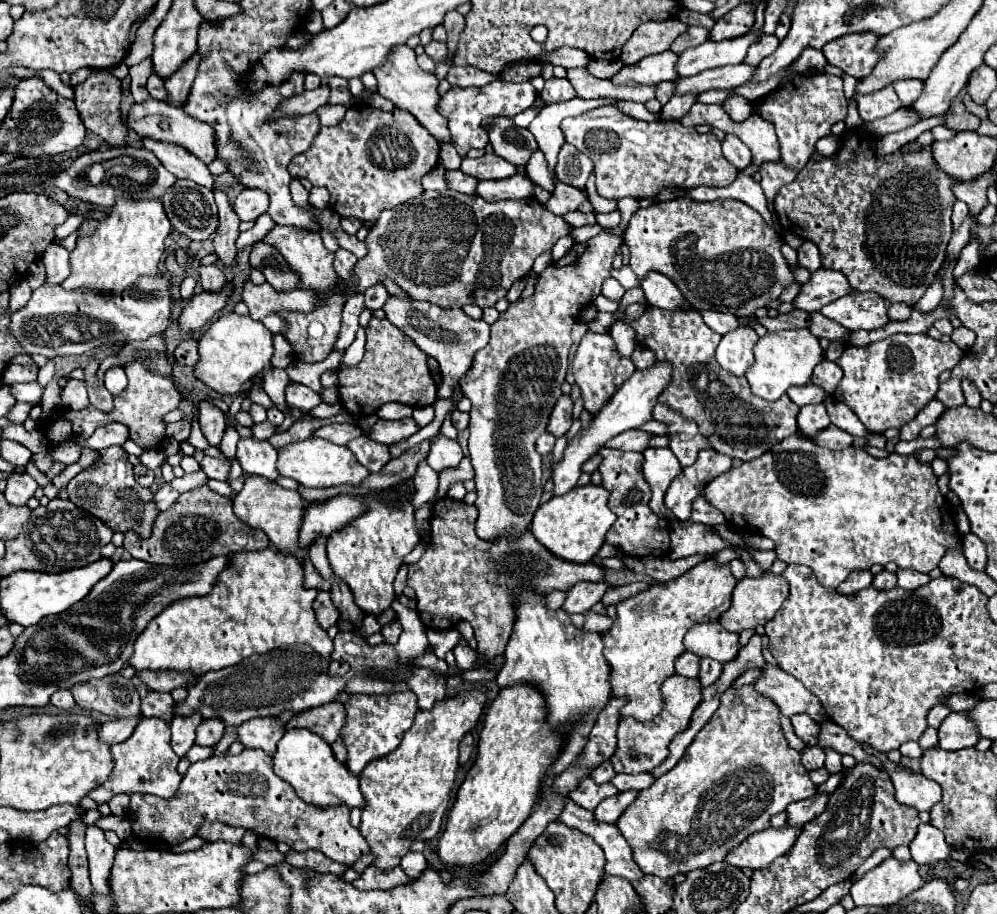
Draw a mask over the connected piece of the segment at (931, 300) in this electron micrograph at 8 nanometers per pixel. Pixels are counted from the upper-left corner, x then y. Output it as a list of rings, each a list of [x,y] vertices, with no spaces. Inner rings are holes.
[[[937,278],[937,280],[935,280],[935,286],[931,286],[931,290],[923,296],[923,300],[921,300],[915,308],[917,308],[919,312],[929,314],[929,312],[933,312],[933,310],[939,306],[941,296],[943,296],[943,286],[941,286],[941,278]]]

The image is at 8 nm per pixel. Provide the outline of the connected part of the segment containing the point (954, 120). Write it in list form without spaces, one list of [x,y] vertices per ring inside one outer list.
[[[953,98],[947,114],[945,114],[945,126],[953,132],[975,132],[981,124],[981,118],[967,112],[961,98]]]

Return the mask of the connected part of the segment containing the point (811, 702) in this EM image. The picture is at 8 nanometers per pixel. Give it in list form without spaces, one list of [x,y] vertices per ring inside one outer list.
[[[765,666],[765,676],[755,682],[755,688],[771,698],[781,714],[785,716],[795,716],[795,714],[807,714],[811,716],[817,724],[825,722],[825,710],[815,694],[811,694],[797,678],[791,678],[785,674],[779,666]]]

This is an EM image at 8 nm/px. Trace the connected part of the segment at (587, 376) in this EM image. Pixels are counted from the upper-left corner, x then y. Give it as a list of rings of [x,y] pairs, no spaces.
[[[587,332],[577,348],[577,354],[573,358],[573,374],[575,374],[575,382],[581,388],[581,398],[583,398],[583,408],[595,416],[605,402],[611,400],[611,394],[615,394],[619,390],[619,386],[635,372],[635,364],[631,362],[631,358],[621,356],[615,348],[615,342],[611,338],[609,332]]]

